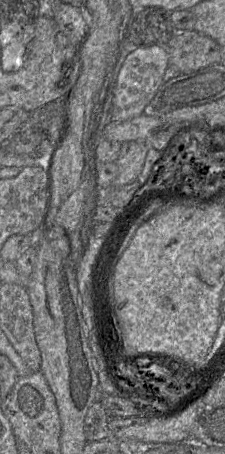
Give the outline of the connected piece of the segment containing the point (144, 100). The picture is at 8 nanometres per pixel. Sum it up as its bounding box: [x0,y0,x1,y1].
[111,44,169,121]

